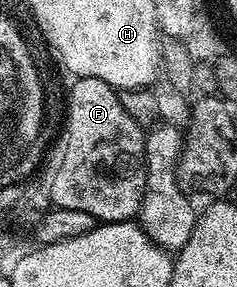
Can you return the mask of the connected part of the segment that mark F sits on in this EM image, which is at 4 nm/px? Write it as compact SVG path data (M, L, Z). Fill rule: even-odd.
M80 77L74 84L67 103L65 99L65 113L71 116L71 122L62 123L59 138L56 139L55 146L50 146L45 157L47 185L51 188L50 204L56 209L86 211L99 223L138 218L147 178L147 164L143 154L145 131L137 123L133 123L129 111L121 107L119 93L109 83L92 77Z

